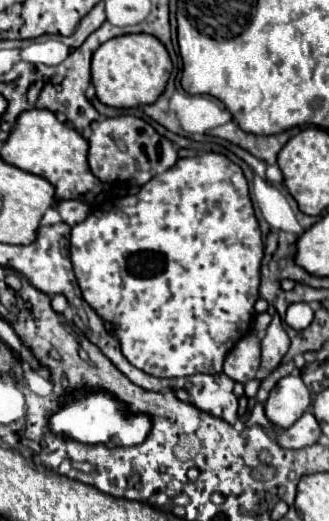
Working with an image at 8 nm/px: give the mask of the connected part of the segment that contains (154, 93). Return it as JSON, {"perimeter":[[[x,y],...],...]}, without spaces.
{"perimeter":[[[123,34],[103,42],[91,64],[91,80],[97,98],[111,108],[135,108],[153,104],[165,90],[171,74],[171,58],[165,46],[151,34]]]}

